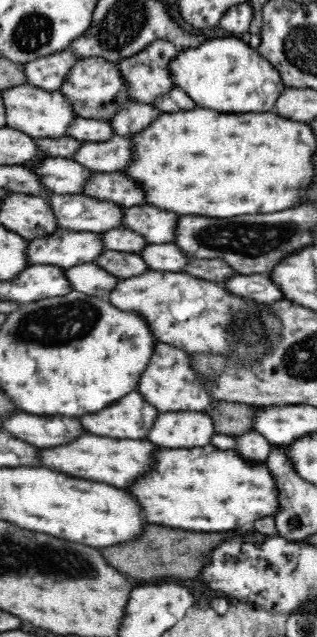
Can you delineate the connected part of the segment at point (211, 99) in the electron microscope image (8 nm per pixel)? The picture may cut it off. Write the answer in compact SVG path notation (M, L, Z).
M216 34L198 48L178 52L170 64L170 76L178 88L182 88L198 108L226 112L226 114L262 114L274 112L276 100L286 90L278 68L266 60L256 48L244 42L240 36Z

